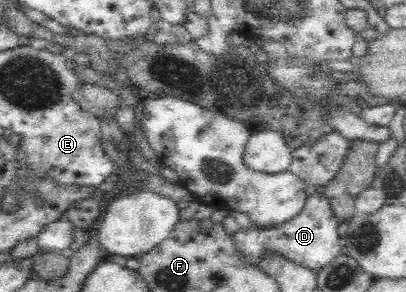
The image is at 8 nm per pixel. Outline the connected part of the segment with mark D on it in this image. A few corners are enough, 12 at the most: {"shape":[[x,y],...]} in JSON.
{"shape":[[319,190],[272,228],[231,237],[259,265],[278,250],[317,272],[344,253],[329,199]]}

